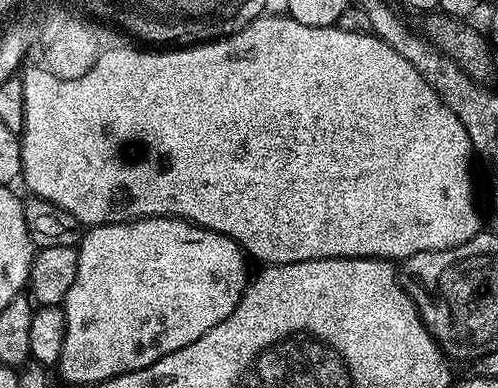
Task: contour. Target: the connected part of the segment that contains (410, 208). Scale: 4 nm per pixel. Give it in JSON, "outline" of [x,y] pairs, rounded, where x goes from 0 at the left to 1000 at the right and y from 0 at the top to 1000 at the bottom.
{"outline":[[[520,41],[500,67],[490,67],[468,98],[436,95],[432,103],[412,106],[408,113],[378,113],[371,129],[361,124],[289,124],[281,139],[265,139],[265,129],[233,129],[169,211],[137,211],[129,222],[127,209],[110,204],[104,191],[72,175],[64,168],[54,173],[44,191],[44,247],[52,247],[52,278],[48,281],[48,338],[36,353],[40,361],[40,399],[44,402],[44,469],[58,479],[70,508],[116,526],[116,536],[133,536],[141,557],[155,562],[171,588],[209,582],[231,572],[269,572],[275,562],[369,562],[388,572],[392,582],[404,582],[416,593],[438,598],[446,608],[462,608],[480,629],[484,644],[500,668],[516,665],[522,680],[544,680],[564,686],[584,675],[620,675],[622,670],[647,670],[649,665],[769,665],[773,670],[809,670],[831,660],[839,649],[863,649],[865,644],[902,644],[920,629],[936,629],[936,619],[950,613],[954,603],[966,601],[964,552],[956,544],[956,490],[948,482],[948,418],[952,399],[944,351],[936,351],[936,330],[904,278],[886,258],[884,240],[843,193],[839,175],[823,165],[783,113],[775,113],[753,88],[721,88],[719,82],[687,82],[681,67],[616,67],[598,62],[598,52],[576,41]]]}

